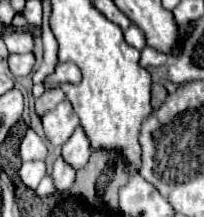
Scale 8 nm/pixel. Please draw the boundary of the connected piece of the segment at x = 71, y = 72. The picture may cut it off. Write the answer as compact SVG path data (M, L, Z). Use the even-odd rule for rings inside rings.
M57 64L55 72L45 80L45 86L55 88L61 82L79 82L79 78L81 78L81 72L79 72L77 66L73 66L73 64Z

